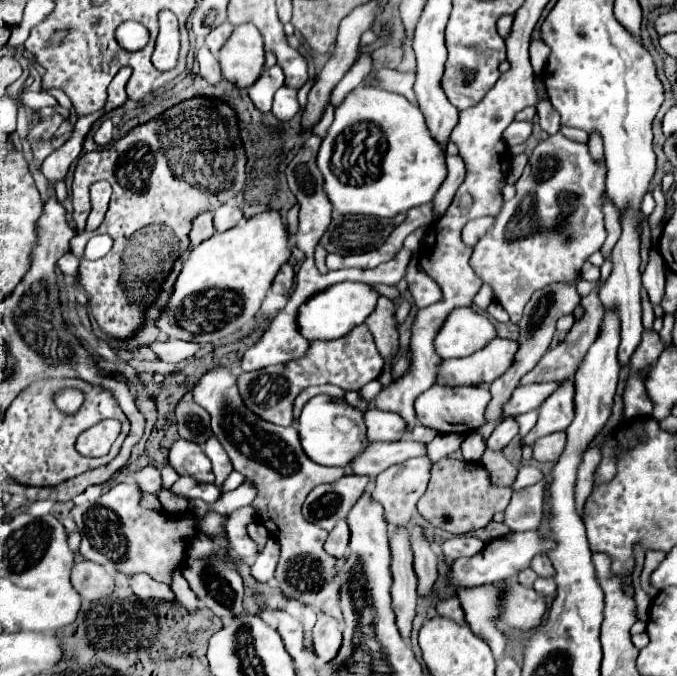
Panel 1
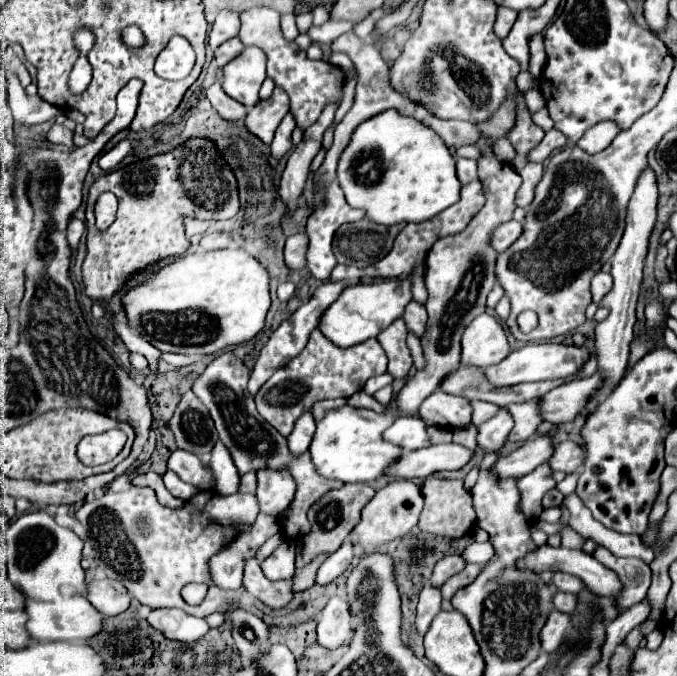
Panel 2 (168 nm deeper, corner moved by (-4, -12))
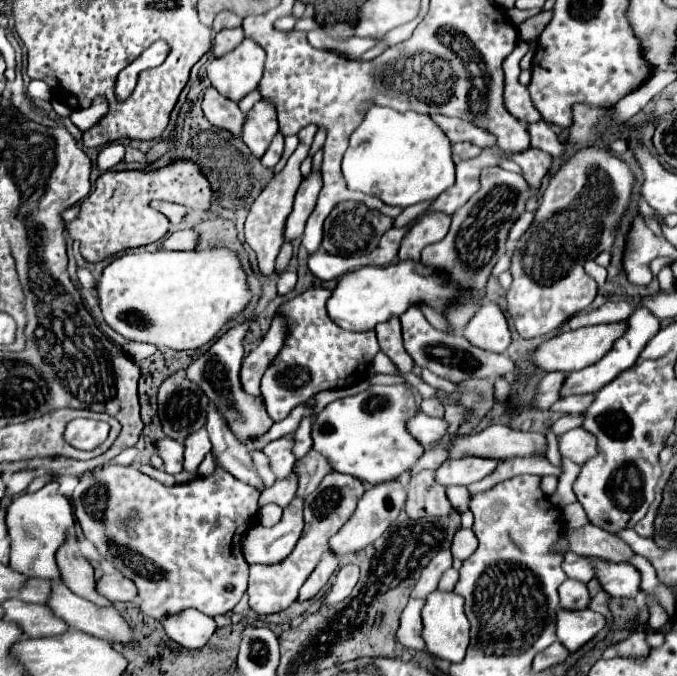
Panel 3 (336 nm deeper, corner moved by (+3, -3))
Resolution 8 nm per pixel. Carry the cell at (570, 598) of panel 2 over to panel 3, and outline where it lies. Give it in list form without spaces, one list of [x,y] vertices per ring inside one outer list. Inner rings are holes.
[[[567,579],[559,587],[559,599],[561,599],[561,607],[585,609],[589,603],[589,591],[587,591],[585,583],[577,583],[577,581]]]

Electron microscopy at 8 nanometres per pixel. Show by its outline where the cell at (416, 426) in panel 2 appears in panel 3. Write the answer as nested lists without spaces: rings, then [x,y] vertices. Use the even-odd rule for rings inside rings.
[[[415,413],[411,419],[407,419],[407,431],[423,445],[431,445],[433,441],[439,441],[441,437],[447,435],[447,423],[443,419],[429,417],[425,413]]]

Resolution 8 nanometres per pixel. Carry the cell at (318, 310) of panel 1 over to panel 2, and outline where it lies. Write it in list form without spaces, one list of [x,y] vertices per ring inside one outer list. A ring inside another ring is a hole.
[[[406,278],[348,286],[320,318],[320,330],[324,332],[326,338],[330,338],[334,344],[342,348],[360,344],[368,338],[376,338],[380,330],[388,328],[388,324],[392,324],[396,318],[404,314],[406,304],[412,300],[410,288],[412,284]]]

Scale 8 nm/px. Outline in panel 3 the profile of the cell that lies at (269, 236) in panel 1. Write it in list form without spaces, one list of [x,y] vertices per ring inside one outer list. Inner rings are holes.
[[[215,247],[201,251],[159,249],[123,255],[105,267],[97,285],[97,297],[105,321],[125,339],[183,351],[199,349],[201,345],[215,339],[215,335],[235,315],[241,315],[247,309],[253,293],[247,285],[247,273],[241,265],[239,255],[227,247]]]

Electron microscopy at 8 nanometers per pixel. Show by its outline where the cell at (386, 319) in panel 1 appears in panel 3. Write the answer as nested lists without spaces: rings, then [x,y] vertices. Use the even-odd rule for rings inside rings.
[[[393,317],[393,319],[385,321],[385,323],[379,323],[375,327],[375,333],[377,333],[377,339],[379,339],[381,351],[399,367],[399,371],[411,371],[413,359],[403,347],[399,319]]]

